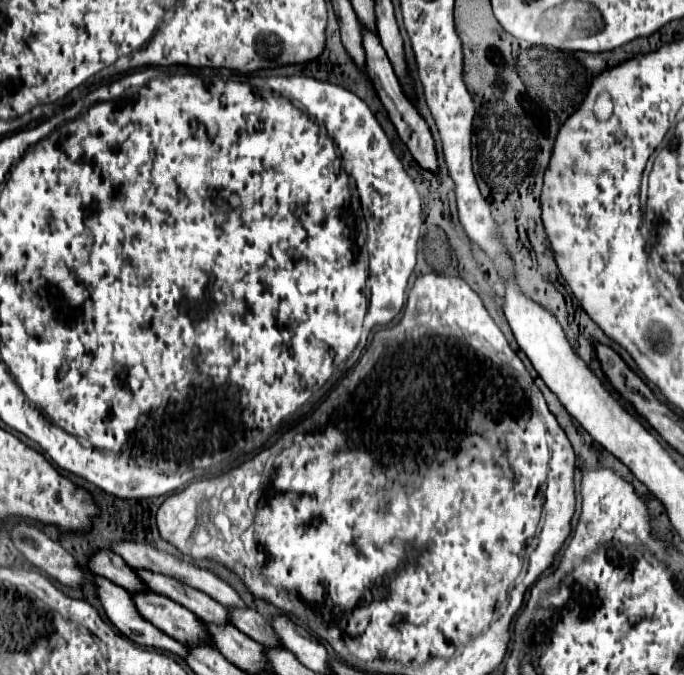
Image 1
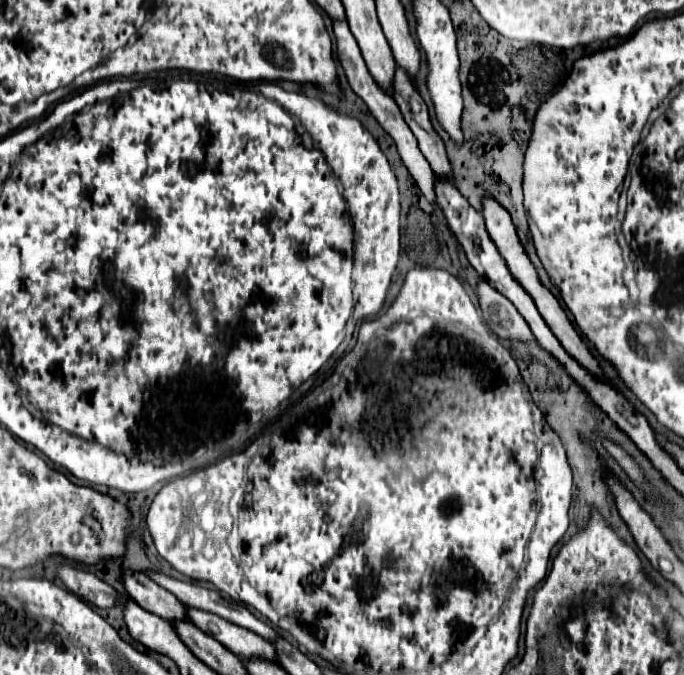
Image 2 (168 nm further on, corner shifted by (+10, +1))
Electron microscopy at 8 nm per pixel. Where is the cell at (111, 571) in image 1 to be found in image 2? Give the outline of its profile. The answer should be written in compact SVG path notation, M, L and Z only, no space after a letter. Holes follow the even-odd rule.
M125 572L123 574L125 588L131 594L131 598L145 610L161 616L167 622L185 622L189 620L187 616L187 606L169 590L161 588L155 584L149 576L141 572Z

